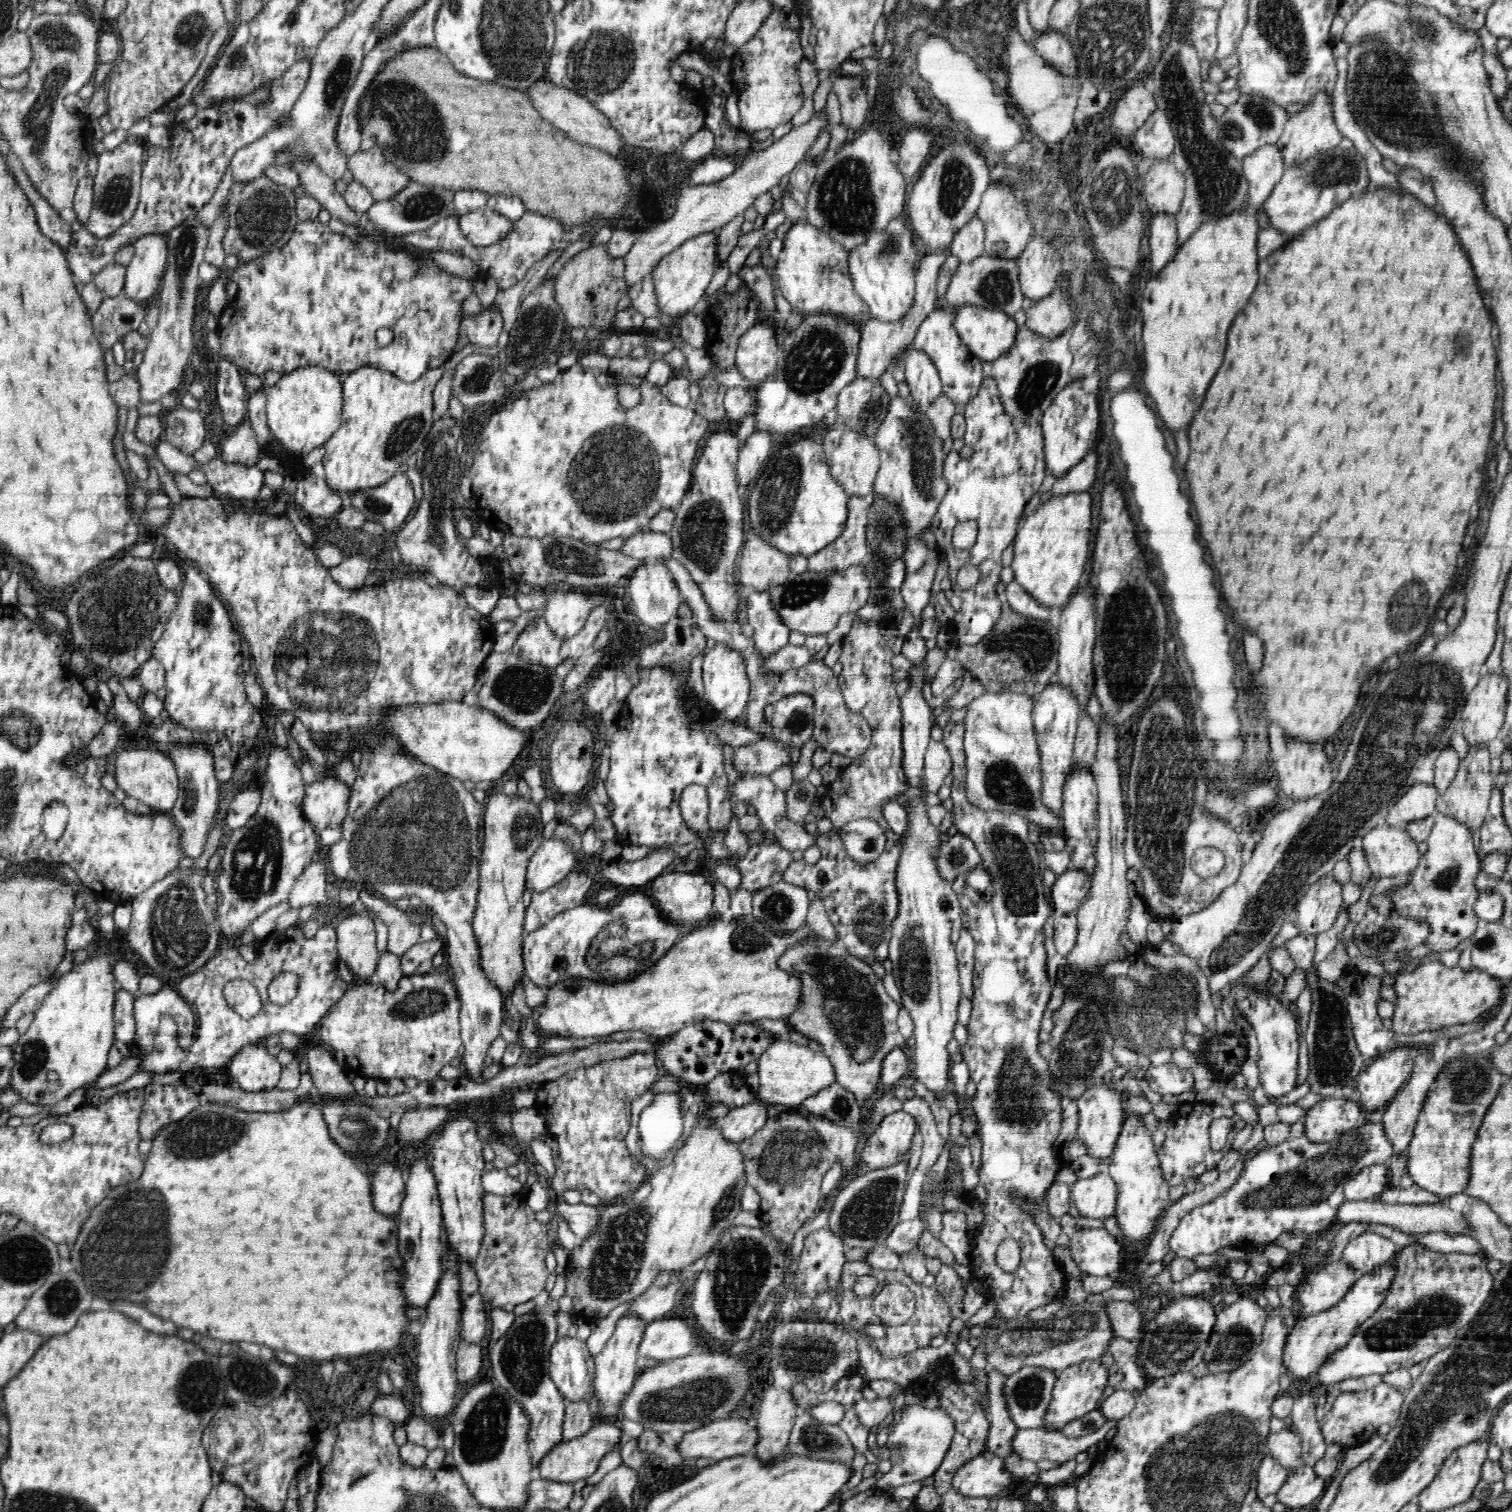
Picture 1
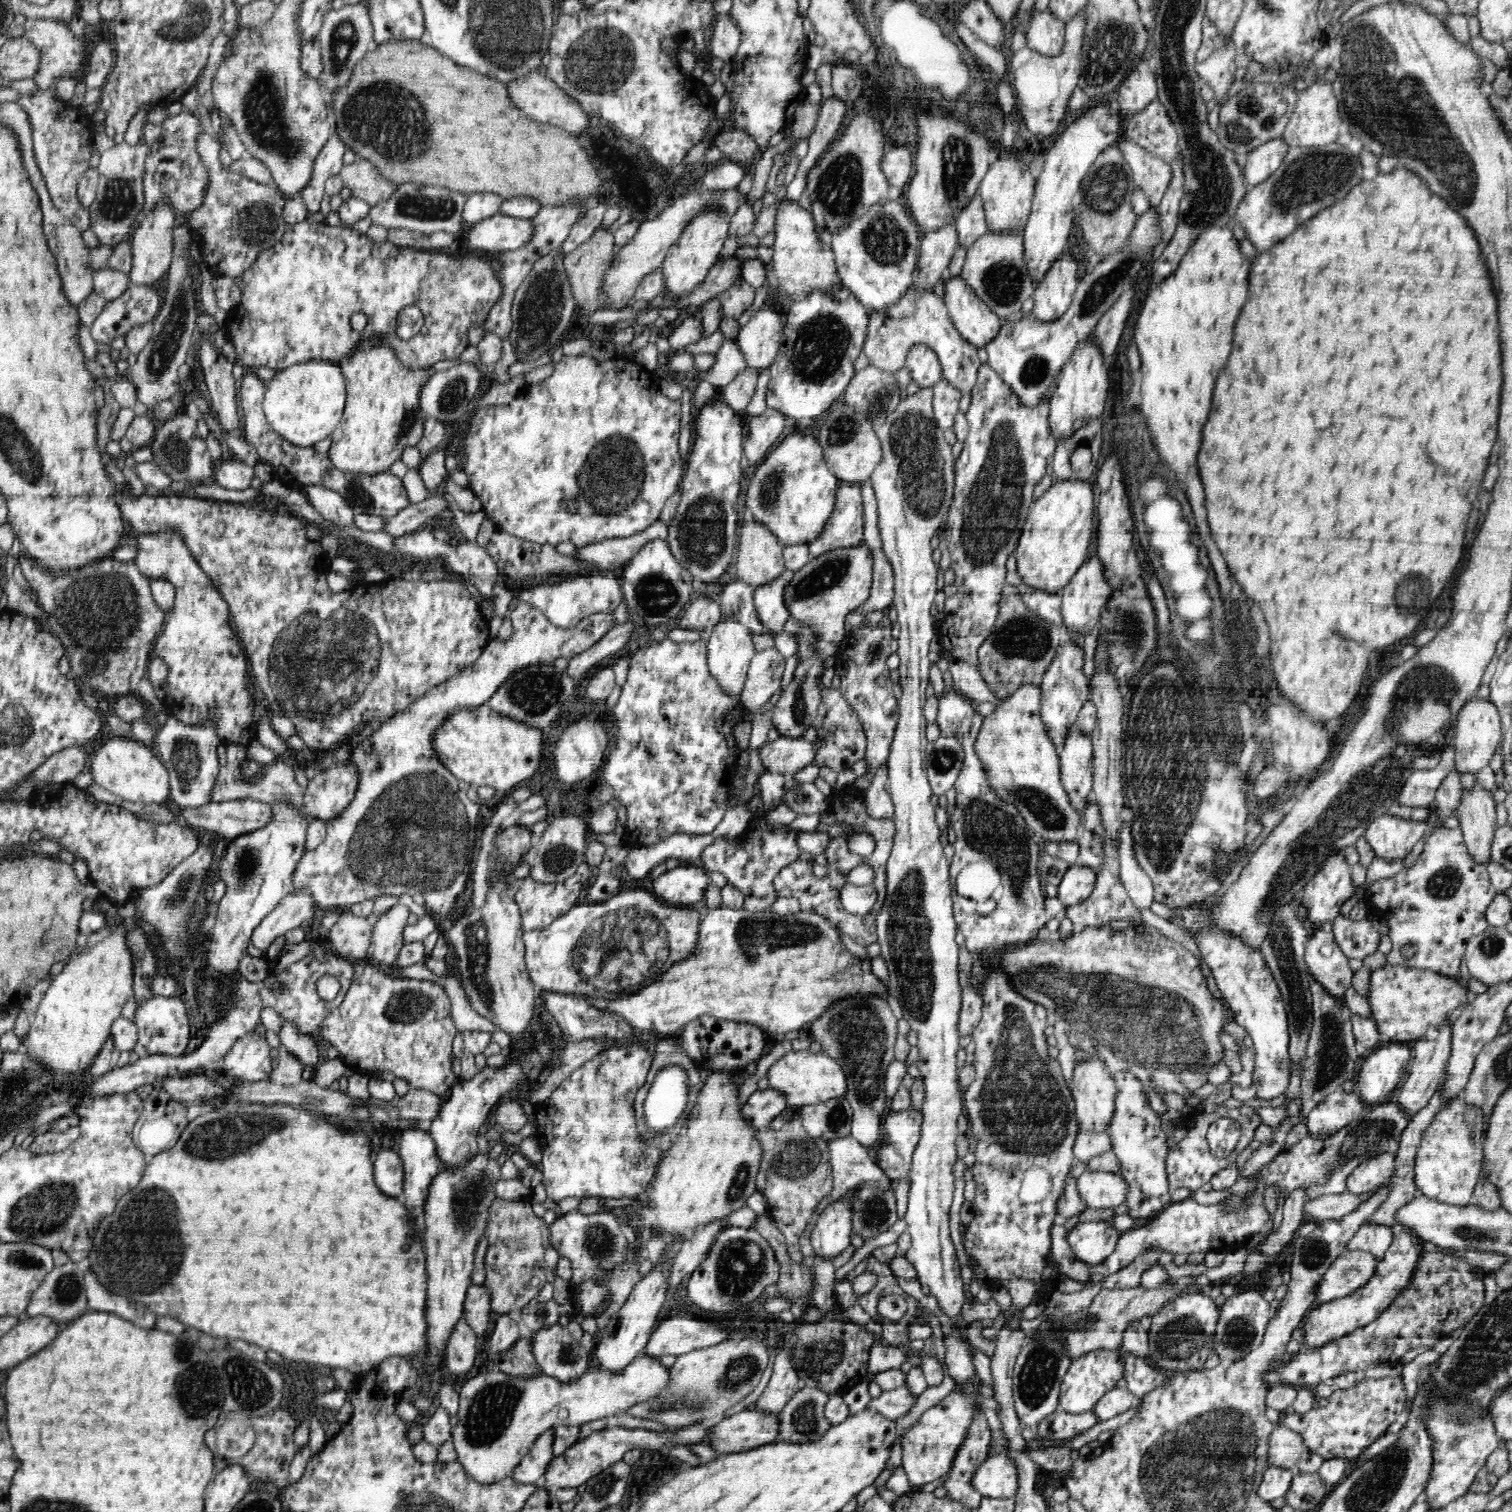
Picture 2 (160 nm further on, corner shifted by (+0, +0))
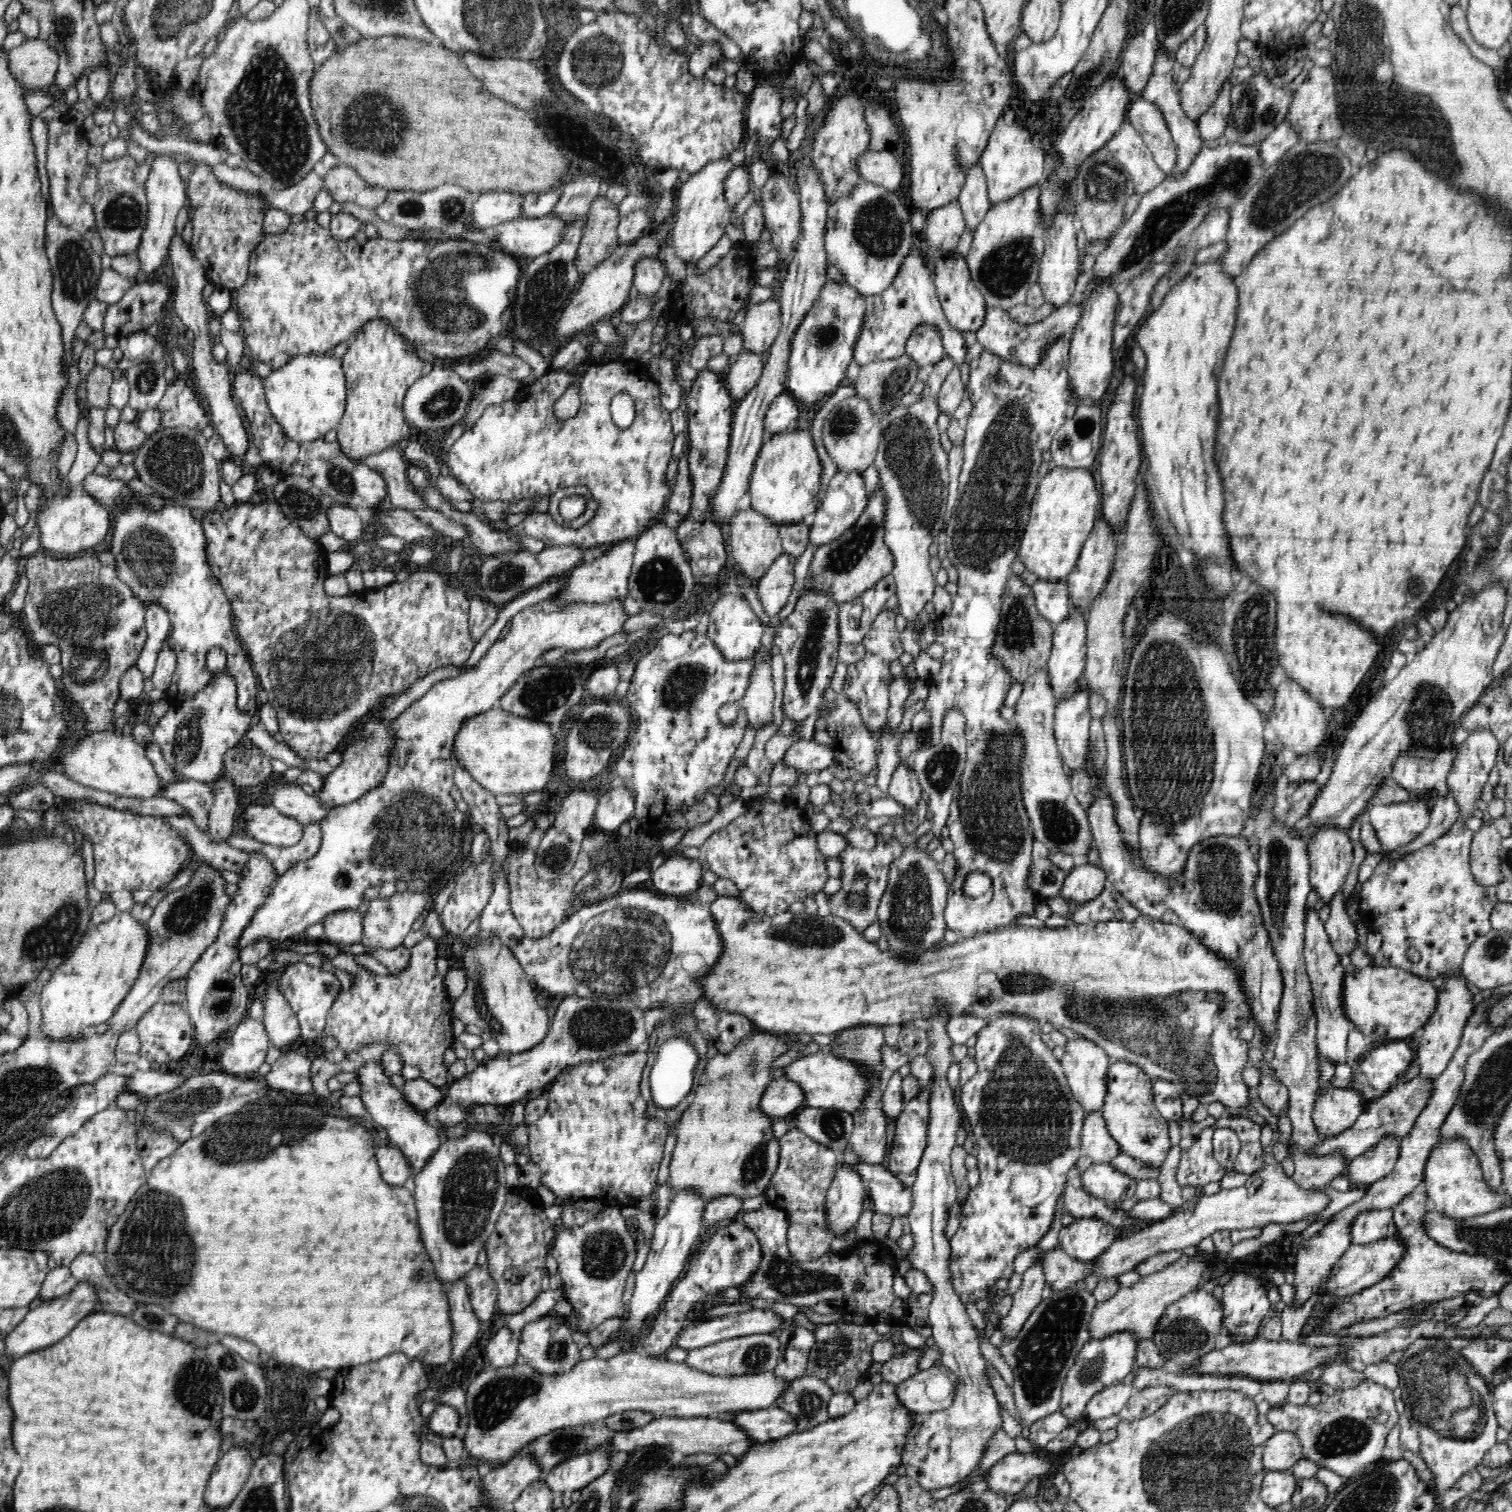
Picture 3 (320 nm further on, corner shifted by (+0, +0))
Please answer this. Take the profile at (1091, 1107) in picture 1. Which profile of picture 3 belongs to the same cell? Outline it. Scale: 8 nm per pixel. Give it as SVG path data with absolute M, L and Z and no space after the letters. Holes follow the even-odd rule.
M1070 1038L1064 1046L1064 1054L1060 1060L1067 1078L1071 1093L1082 1105L1086 1113L1102 1110L1107 1093L1107 1072L1111 1062L1106 1051L1094 1042L1083 1038Z

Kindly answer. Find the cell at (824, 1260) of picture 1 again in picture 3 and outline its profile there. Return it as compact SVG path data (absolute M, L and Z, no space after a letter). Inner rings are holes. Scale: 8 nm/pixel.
M840 1165L835 1178L827 1188L827 1228L834 1232L834 1238L850 1231L864 1211L862 1204L868 1192L862 1177L850 1165Z

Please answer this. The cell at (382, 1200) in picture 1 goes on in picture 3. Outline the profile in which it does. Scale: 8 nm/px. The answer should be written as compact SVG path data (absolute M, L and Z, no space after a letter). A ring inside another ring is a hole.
M391 1144L378 1148L376 1150L376 1160L380 1164L382 1178L388 1184L394 1184L394 1186L406 1184L406 1186L409 1186L409 1182L414 1175L413 1169L409 1165L408 1159L401 1153L398 1147L394 1147L394 1144Z

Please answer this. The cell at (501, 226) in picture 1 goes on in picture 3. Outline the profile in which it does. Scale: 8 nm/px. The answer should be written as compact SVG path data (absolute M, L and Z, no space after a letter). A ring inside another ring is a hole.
M520 218L496 226L498 242L508 254L526 254L531 259L556 248L566 232L566 225L557 218Z

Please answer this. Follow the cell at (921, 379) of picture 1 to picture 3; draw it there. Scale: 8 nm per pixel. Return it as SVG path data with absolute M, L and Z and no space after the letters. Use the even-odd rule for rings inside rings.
M920 325L908 337L905 353L916 361L919 367L941 361L944 345L940 340L940 333L936 332L934 325Z

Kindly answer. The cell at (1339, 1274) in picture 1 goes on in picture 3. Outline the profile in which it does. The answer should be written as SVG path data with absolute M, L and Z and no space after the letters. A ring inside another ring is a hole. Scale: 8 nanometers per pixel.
M1398 1236L1371 1242L1367 1245L1350 1243L1346 1252L1342 1254L1340 1260L1332 1267L1330 1276L1327 1276L1326 1288L1337 1296L1347 1297L1348 1295L1359 1293L1361 1290L1374 1286L1376 1282L1380 1282L1382 1278L1388 1276L1402 1254L1404 1254L1404 1245L1400 1244Z

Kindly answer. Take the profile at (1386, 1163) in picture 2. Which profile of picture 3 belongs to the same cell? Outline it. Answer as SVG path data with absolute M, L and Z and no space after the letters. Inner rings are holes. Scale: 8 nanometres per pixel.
M1386 1135L1363 1155L1352 1159L1345 1176L1354 1188L1366 1188L1387 1176L1396 1165L1401 1141L1394 1135Z

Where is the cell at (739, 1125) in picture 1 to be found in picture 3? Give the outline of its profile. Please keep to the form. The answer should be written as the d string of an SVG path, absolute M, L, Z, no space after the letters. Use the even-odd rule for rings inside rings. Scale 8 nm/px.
M784 1076L773 1079L760 1098L760 1107L766 1115L772 1118L783 1118L794 1112L804 1103L804 1093L800 1085L794 1081L785 1080Z

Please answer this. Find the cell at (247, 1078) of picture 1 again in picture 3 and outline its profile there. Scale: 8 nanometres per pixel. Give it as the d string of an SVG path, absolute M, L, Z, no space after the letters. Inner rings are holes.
M246 1016L231 1031L226 1049L222 1052L221 1063L224 1070L230 1074L251 1078L264 1064L270 1044L265 1025Z

